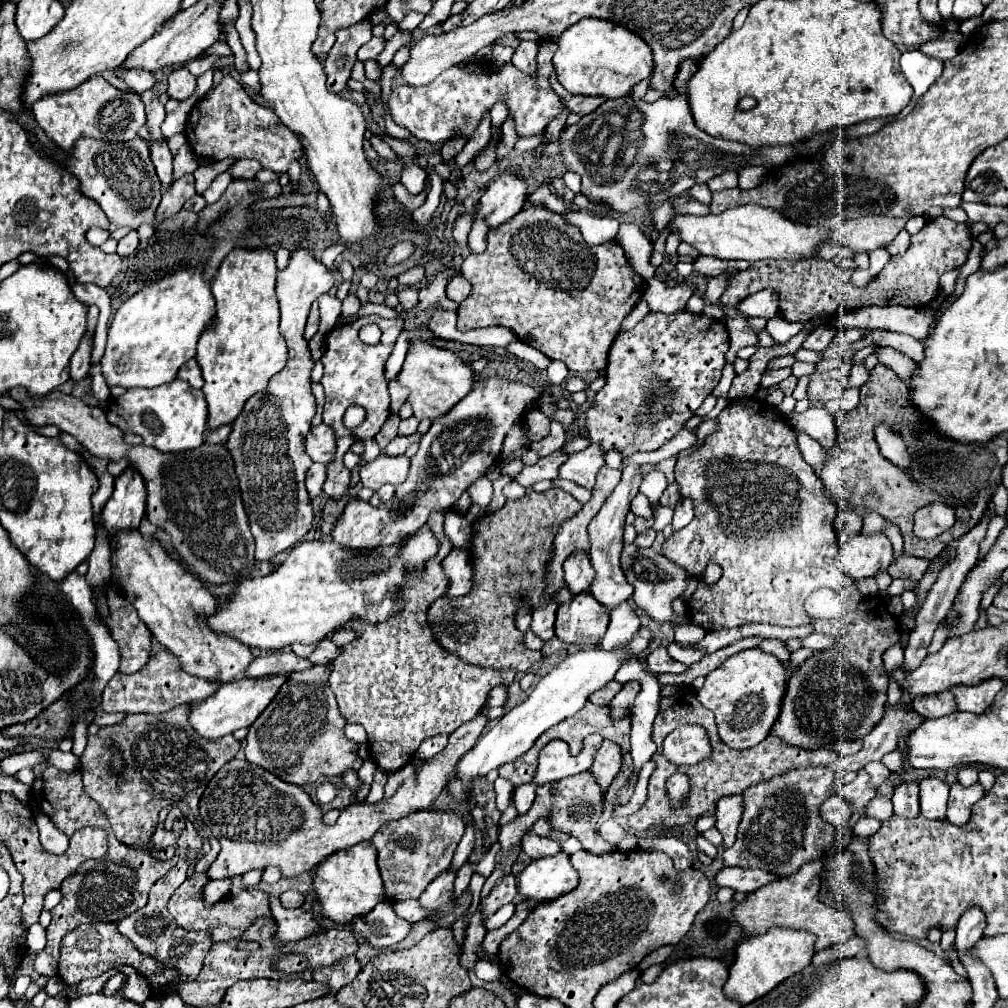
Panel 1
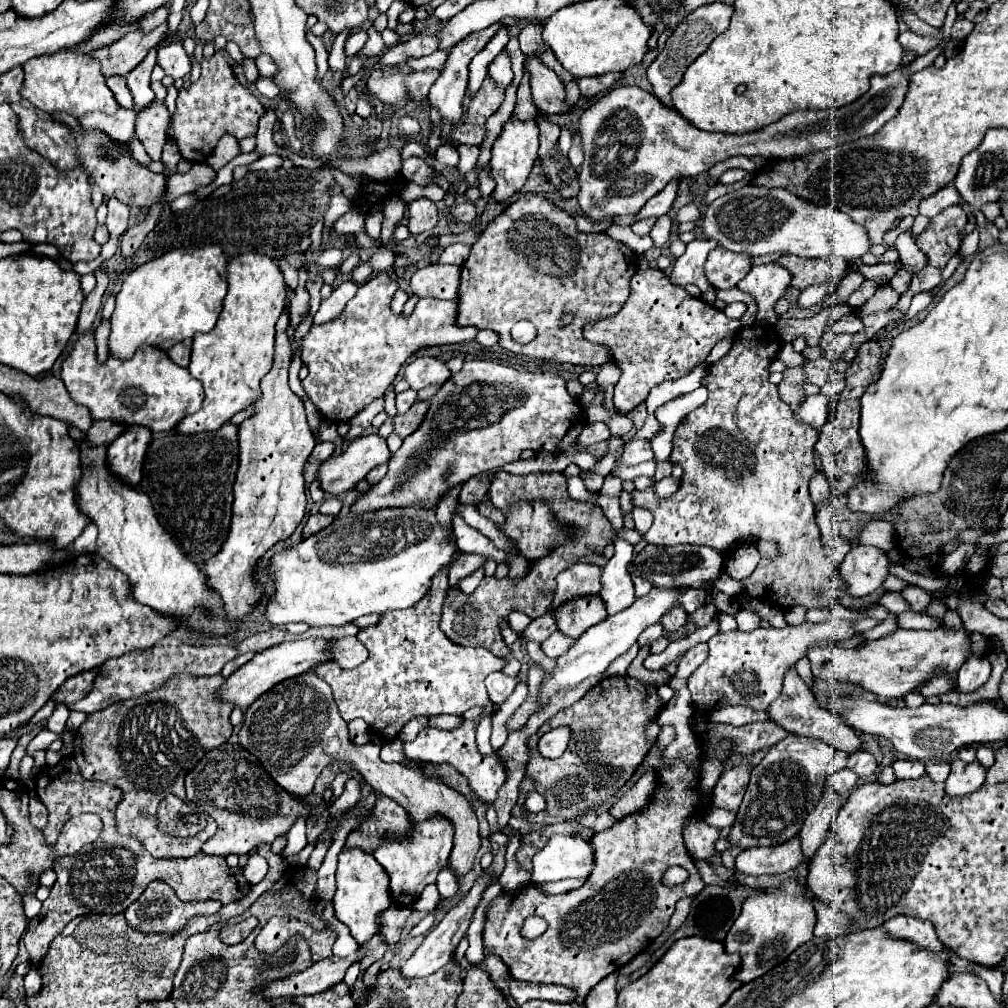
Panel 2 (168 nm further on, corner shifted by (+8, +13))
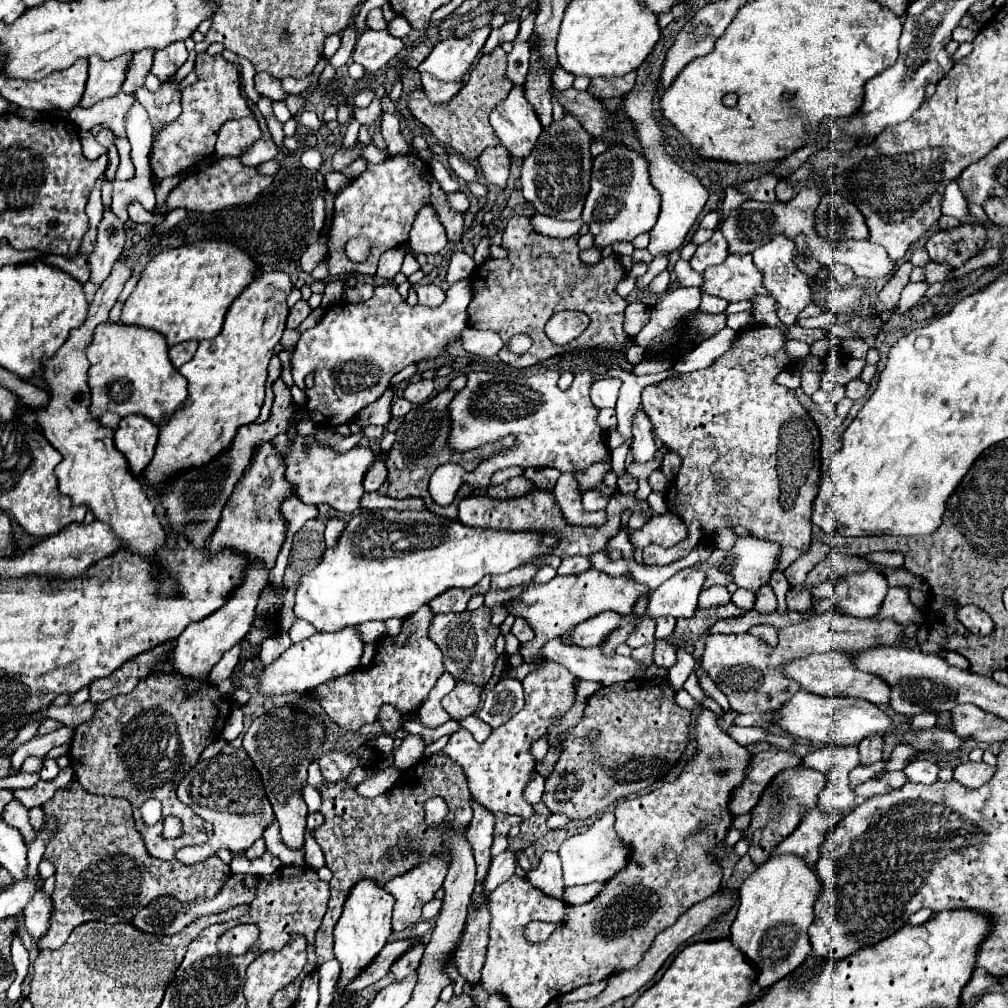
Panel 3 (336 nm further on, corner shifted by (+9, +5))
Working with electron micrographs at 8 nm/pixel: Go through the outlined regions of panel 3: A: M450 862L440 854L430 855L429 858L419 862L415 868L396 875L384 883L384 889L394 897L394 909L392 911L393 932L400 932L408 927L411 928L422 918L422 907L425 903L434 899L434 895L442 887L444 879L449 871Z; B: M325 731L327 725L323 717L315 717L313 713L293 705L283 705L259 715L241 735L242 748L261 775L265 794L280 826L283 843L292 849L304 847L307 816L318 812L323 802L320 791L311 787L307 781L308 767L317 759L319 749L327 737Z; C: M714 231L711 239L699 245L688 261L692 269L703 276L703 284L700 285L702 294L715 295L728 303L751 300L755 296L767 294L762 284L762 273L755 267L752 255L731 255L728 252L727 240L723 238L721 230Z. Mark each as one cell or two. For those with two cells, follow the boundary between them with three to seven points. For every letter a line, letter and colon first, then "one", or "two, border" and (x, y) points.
A: one
B: two, border (307, 783), (302, 788), (302, 799), (305, 802), (308, 814)
C: two, border (729, 253), (719, 264), (708, 266), (701, 273)

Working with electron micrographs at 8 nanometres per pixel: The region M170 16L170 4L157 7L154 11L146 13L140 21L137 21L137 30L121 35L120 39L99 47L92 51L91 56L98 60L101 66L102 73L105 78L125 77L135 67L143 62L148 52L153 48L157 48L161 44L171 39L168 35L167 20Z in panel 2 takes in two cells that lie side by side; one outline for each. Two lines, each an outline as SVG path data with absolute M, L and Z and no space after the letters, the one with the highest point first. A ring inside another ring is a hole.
M170 4L157 7L154 11L142 16L140 21L137 21L137 30L141 34L151 33L156 27L167 23L168 16L170 16Z
M163 23L148 34L139 30L125 33L109 45L94 49L91 56L100 63L105 78L125 77L143 62L151 49L170 39L168 25Z

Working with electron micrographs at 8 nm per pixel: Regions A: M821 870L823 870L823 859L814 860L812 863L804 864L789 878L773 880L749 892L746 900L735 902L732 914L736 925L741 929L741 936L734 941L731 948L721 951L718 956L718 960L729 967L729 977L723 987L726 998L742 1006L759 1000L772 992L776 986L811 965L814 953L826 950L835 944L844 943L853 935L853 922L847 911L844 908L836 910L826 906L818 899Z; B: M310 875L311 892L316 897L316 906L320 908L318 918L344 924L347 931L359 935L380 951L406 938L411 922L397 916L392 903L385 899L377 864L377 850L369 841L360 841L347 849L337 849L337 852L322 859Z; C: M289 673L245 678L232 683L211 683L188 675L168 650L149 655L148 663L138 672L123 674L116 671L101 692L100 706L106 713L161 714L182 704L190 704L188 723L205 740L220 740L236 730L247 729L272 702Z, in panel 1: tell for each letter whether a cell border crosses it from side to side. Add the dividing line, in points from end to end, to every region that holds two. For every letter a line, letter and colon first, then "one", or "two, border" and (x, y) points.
A: two, border (815, 952), (815, 938), (808, 931), (774, 927), (742, 941), (735, 948), (730, 967)
B: two, border (384, 899), (376, 903), (367, 912), (354, 917), (345, 925)
C: two, border (221, 685), (204, 699), (190, 704)

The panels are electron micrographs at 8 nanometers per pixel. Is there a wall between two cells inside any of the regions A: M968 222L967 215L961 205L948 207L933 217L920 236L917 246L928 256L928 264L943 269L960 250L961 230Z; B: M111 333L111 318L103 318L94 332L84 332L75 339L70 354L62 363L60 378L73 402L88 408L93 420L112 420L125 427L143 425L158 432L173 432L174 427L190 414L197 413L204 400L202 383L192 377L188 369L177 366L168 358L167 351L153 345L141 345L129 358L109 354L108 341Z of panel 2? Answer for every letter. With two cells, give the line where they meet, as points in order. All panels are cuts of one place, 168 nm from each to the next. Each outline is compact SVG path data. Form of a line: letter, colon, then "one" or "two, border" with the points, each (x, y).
A: one
B: two, border (94, 332), (97, 359), (103, 361), (109, 354)

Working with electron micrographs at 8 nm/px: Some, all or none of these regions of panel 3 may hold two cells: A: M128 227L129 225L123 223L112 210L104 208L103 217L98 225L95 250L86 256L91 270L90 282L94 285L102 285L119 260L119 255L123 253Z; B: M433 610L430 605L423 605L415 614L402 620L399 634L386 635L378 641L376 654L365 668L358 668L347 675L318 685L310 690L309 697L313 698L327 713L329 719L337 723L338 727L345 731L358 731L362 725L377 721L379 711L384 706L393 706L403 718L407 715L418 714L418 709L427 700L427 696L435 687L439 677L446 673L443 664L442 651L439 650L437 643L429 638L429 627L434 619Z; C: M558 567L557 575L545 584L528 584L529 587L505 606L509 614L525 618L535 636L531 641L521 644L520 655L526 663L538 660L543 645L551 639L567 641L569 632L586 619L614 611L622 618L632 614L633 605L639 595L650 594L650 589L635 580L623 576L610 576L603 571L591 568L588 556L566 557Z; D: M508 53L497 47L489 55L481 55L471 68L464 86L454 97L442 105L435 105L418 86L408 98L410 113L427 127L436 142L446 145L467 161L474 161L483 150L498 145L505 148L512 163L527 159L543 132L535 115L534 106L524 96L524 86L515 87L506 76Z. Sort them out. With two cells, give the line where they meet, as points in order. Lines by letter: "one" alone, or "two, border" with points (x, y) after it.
A: one
B: one
C: two, border (590, 568), (588, 567), (573, 574), (558, 574)
D: two, border (514, 86), (489, 114), (489, 124), (498, 139), (498, 144)

